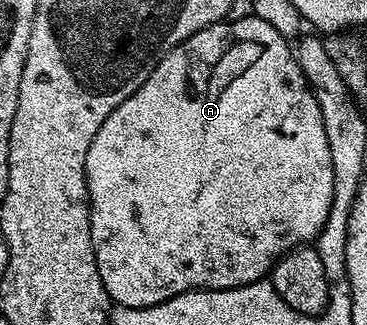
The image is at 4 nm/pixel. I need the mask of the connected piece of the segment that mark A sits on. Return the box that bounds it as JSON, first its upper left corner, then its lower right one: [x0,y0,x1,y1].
[85,16,333,308]

